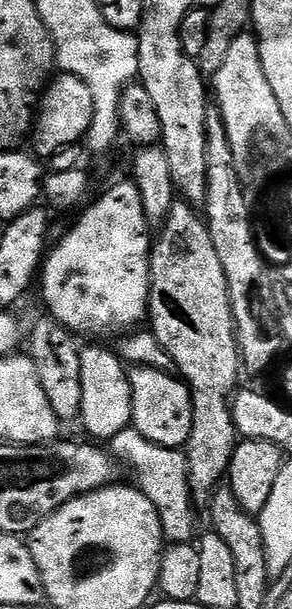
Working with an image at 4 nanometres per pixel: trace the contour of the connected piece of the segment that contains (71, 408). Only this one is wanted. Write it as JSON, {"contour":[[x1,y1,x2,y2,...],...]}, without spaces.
{"contour":[[47,315,32,327,31,338,25,341,26,352,33,359,33,367,37,367,37,379,41,379,45,390,45,399,63,423,74,422,81,411,81,345,75,341,78,341,76,334]]}

